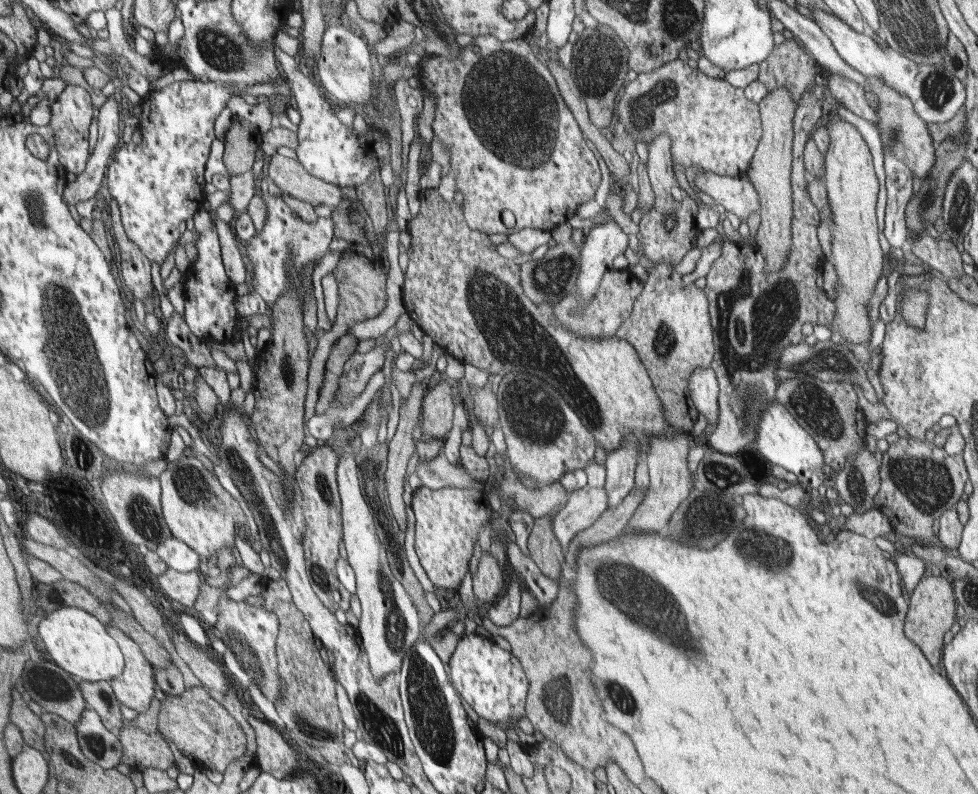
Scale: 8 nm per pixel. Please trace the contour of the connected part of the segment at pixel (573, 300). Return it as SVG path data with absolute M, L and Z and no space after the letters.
M610 270L602 277L597 291L586 306L579 303L578 295L574 291L567 294L560 302L554 302L555 317L568 332L576 336L590 337L594 340L614 337L616 331L622 329L622 324L631 315L635 300L643 288L644 284L630 270Z

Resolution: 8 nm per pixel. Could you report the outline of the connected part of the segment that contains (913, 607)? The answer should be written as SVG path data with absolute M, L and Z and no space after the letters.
M928 572L918 581L916 589L910 596L910 605L904 623L905 635L918 645L936 671L942 671L944 634L952 628L952 624L958 619L956 605L957 600L953 586L945 579L945 575L934 576Z

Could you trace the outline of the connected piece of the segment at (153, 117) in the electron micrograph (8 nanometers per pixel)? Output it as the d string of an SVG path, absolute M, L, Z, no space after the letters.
M180 80L161 90L149 90L142 96L140 118L137 121L142 130L142 143L123 143L107 166L108 195L112 196L112 201L121 210L126 234L152 263L162 264L166 260L176 240L186 232L186 221L192 219L196 208L200 208L200 204L207 200L204 198L204 166L214 140L214 120L226 108L226 102L232 98L232 94L234 92L224 83L194 80Z

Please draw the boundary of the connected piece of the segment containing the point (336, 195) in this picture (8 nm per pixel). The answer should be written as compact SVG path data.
M275 153L270 160L268 172L268 178L273 180L283 193L314 207L324 205L332 210L342 202L340 187L312 176L296 159Z

